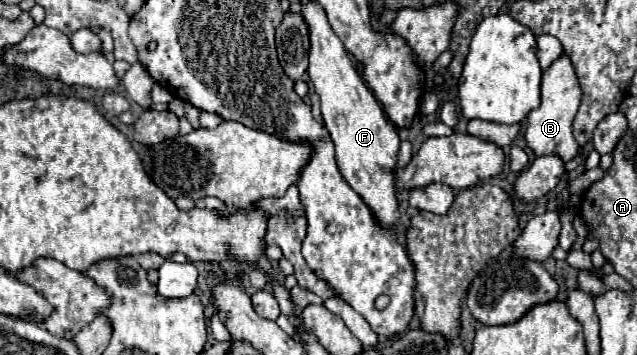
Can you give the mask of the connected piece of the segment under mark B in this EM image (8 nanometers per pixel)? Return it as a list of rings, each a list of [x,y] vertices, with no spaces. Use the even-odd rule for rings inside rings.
[[[561,54],[545,72],[543,72],[543,84],[541,84],[541,104],[539,108],[531,110],[527,116],[527,130],[525,140],[527,146],[533,148],[537,156],[547,156],[549,152],[561,156],[565,162],[569,162],[577,150],[579,144],[573,138],[571,122],[577,114],[577,108],[581,104],[581,86],[575,74],[575,68],[571,64],[571,58],[567,54]]]

